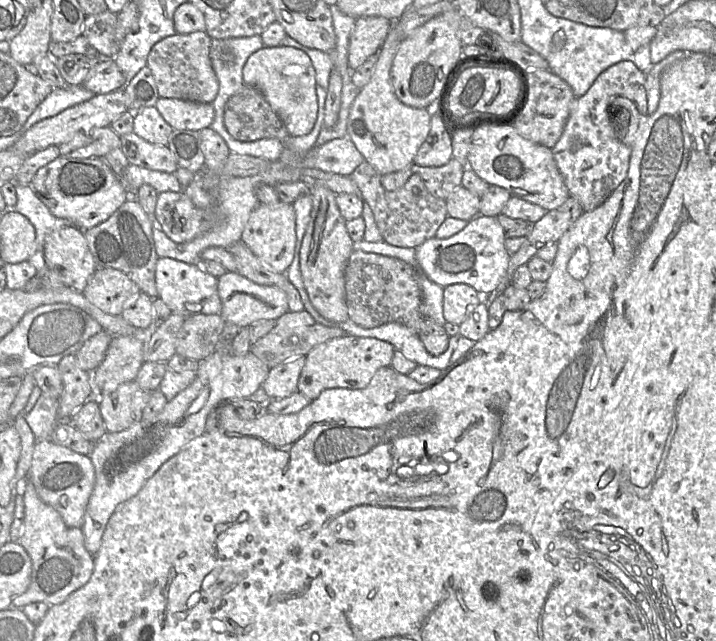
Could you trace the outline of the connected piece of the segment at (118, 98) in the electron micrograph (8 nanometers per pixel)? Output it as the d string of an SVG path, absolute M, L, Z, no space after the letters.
M124 88L107 94L95 95L93 98L69 107L53 117L35 123L9 149L22 156L30 156L49 146L60 146L69 142L78 132L110 126L117 117L126 111L129 111L129 108Z

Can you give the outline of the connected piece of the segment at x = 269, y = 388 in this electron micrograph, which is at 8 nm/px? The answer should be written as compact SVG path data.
M298 356L270 369L262 388L272 400L291 396L298 390L298 381L306 356Z

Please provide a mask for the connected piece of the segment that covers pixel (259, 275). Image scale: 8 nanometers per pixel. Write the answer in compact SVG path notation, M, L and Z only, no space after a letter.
M238 241L228 248L237 263L237 272L251 280L252 282L265 285L276 286L287 295L289 311L300 312L304 310L304 305L300 294L295 286L289 281L286 272L274 272L253 254L249 247Z

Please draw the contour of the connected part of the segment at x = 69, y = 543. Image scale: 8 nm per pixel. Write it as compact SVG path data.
M25 480L24 506L24 524L18 543L31 558L31 581L28 589L12 603L20 609L33 602L60 604L89 581L94 570L94 555L85 547L82 529L67 526L59 512L41 500L29 480Z

